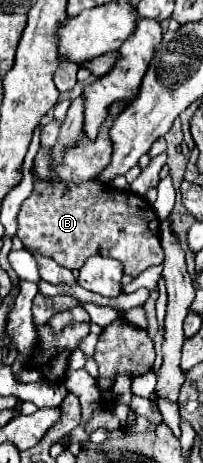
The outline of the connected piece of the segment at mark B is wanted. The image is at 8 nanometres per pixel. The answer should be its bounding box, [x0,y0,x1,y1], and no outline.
[18,183,164,277]

